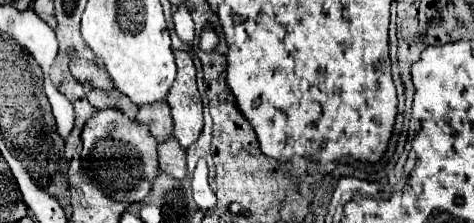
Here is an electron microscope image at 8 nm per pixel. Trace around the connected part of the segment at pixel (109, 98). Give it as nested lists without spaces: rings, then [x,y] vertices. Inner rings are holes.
[[[88,89],[86,93],[88,101],[92,103],[92,107],[96,109],[108,109],[108,107],[116,107],[120,93],[116,91],[100,91],[100,89]]]

